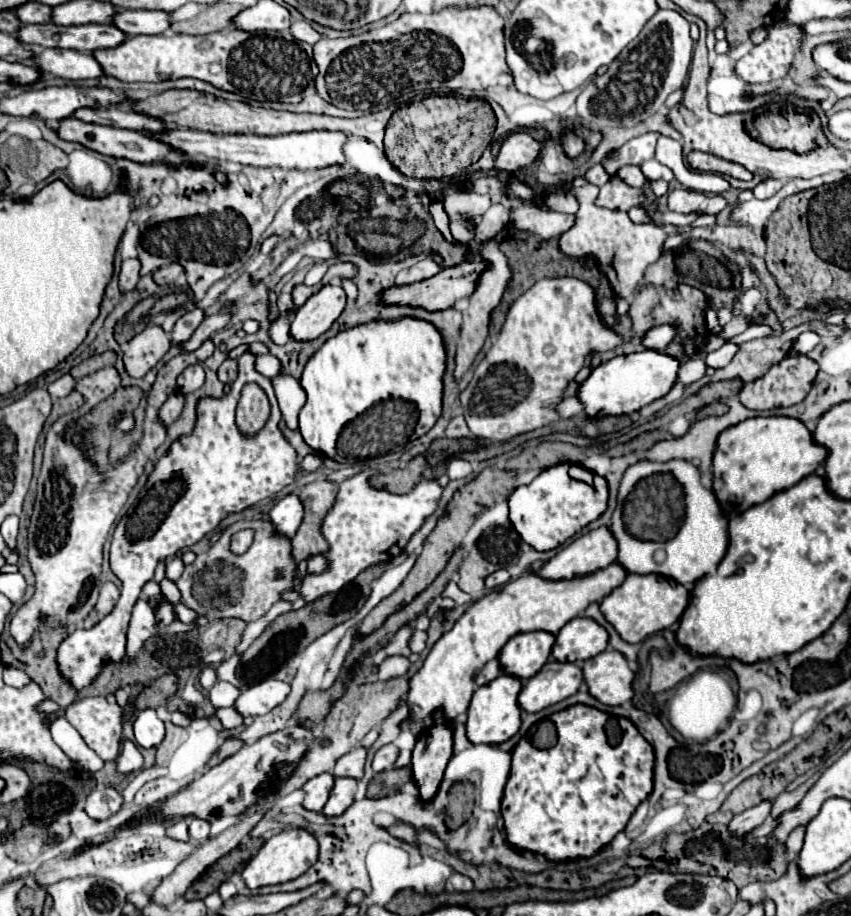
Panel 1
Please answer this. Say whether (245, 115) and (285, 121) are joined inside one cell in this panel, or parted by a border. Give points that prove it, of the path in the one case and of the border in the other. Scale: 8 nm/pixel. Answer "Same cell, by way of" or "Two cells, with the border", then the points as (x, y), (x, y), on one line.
Same cell, by way of (265, 118)

